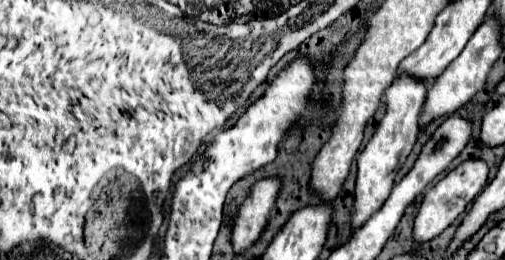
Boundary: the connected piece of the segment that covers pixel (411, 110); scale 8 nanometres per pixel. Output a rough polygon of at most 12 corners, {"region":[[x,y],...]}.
{"region":[[398,78],[358,156],[352,234],[382,208],[418,138],[426,84]]}

